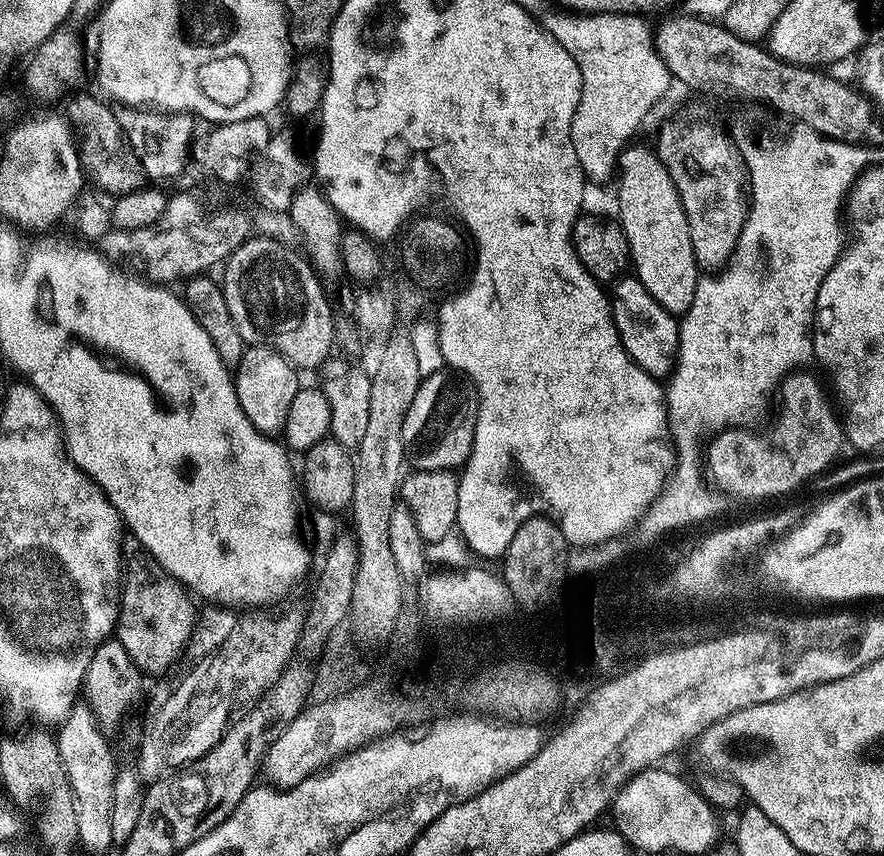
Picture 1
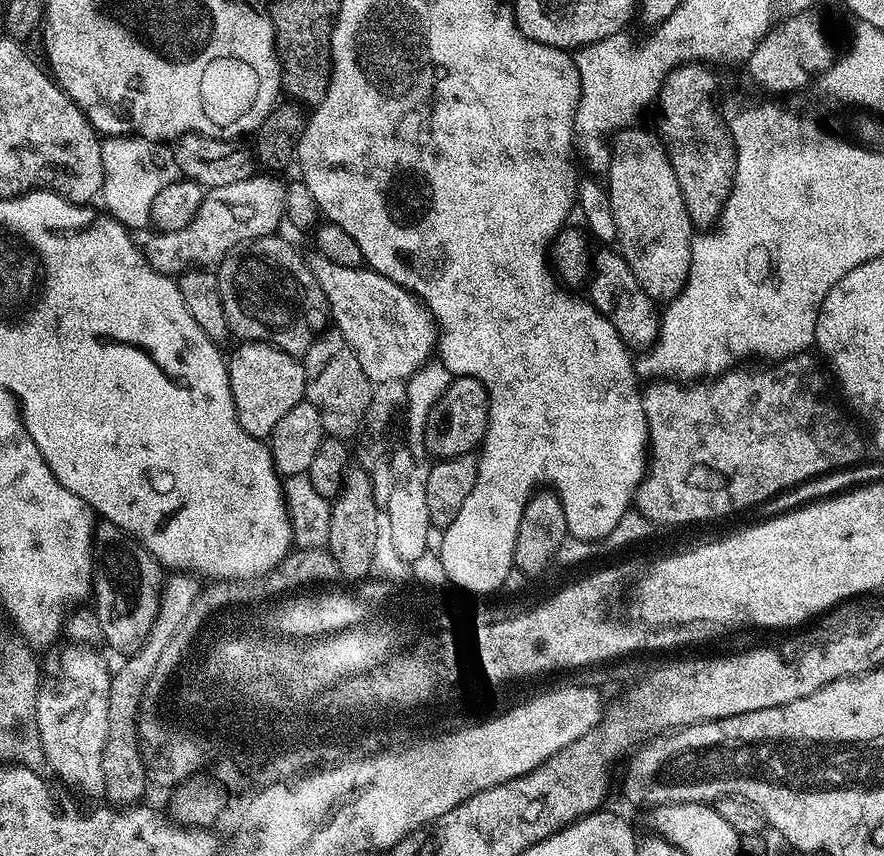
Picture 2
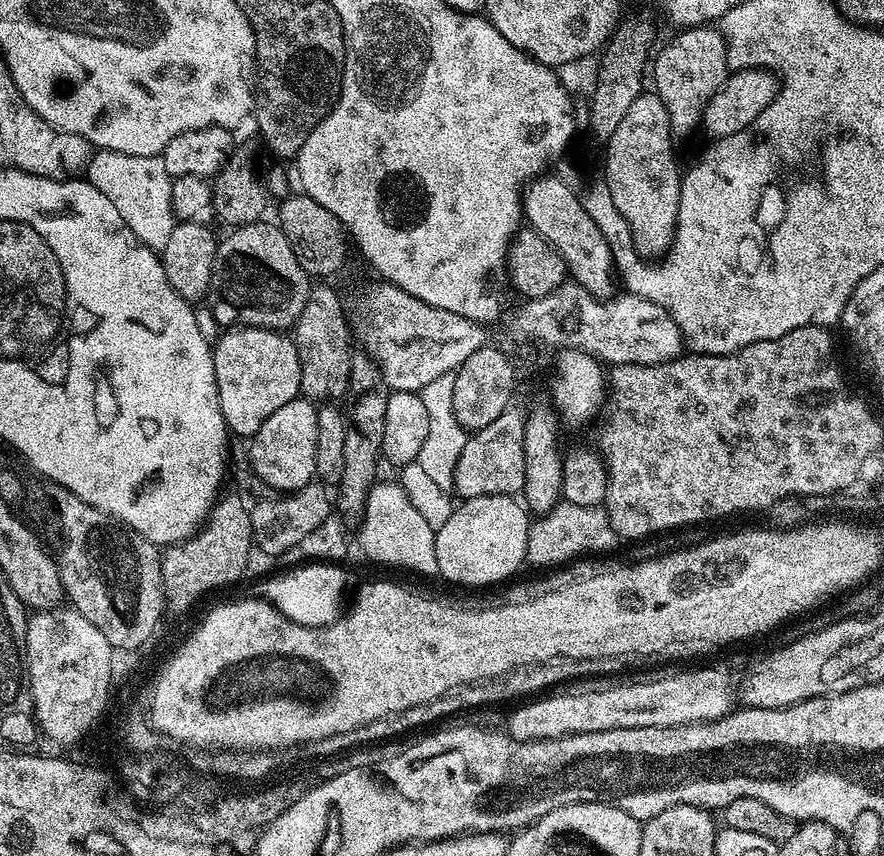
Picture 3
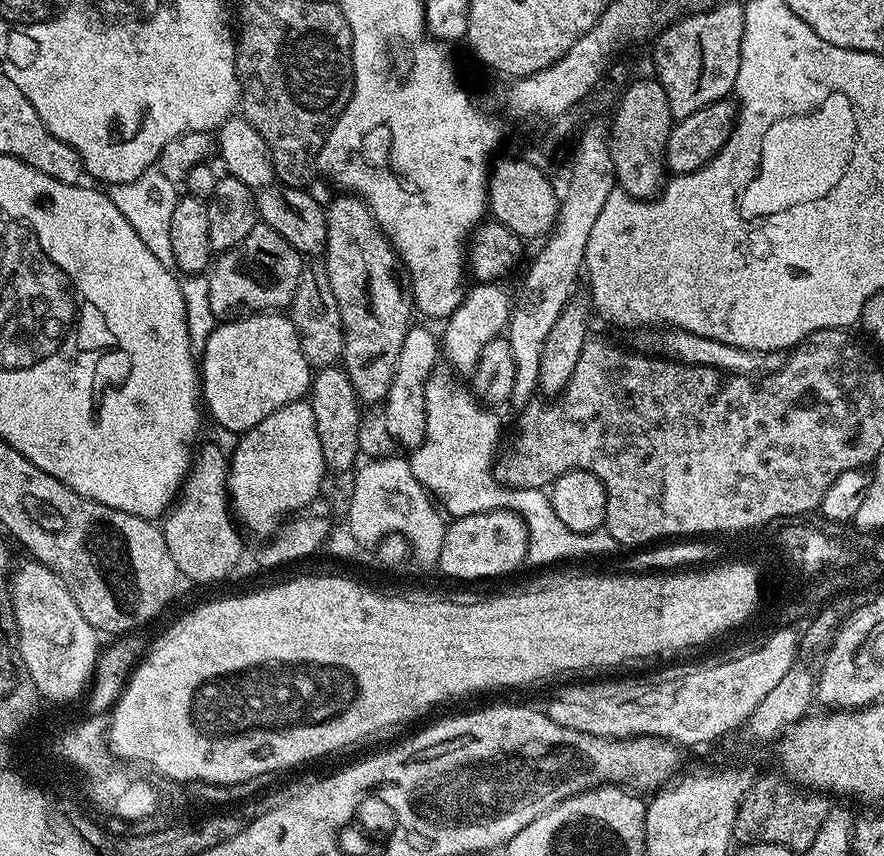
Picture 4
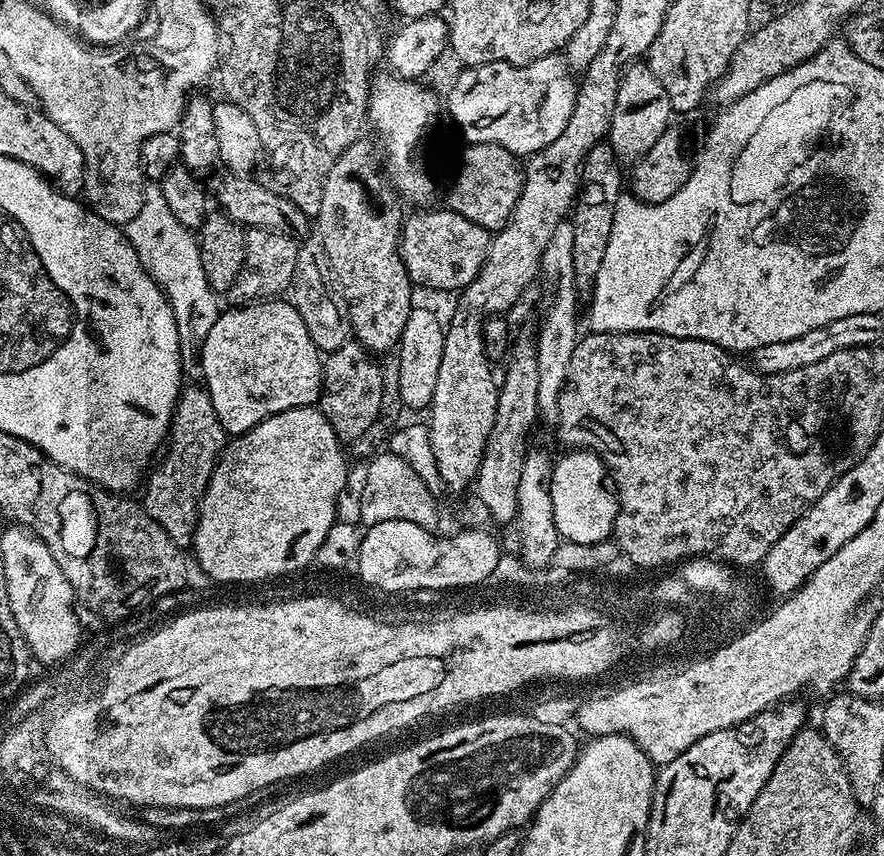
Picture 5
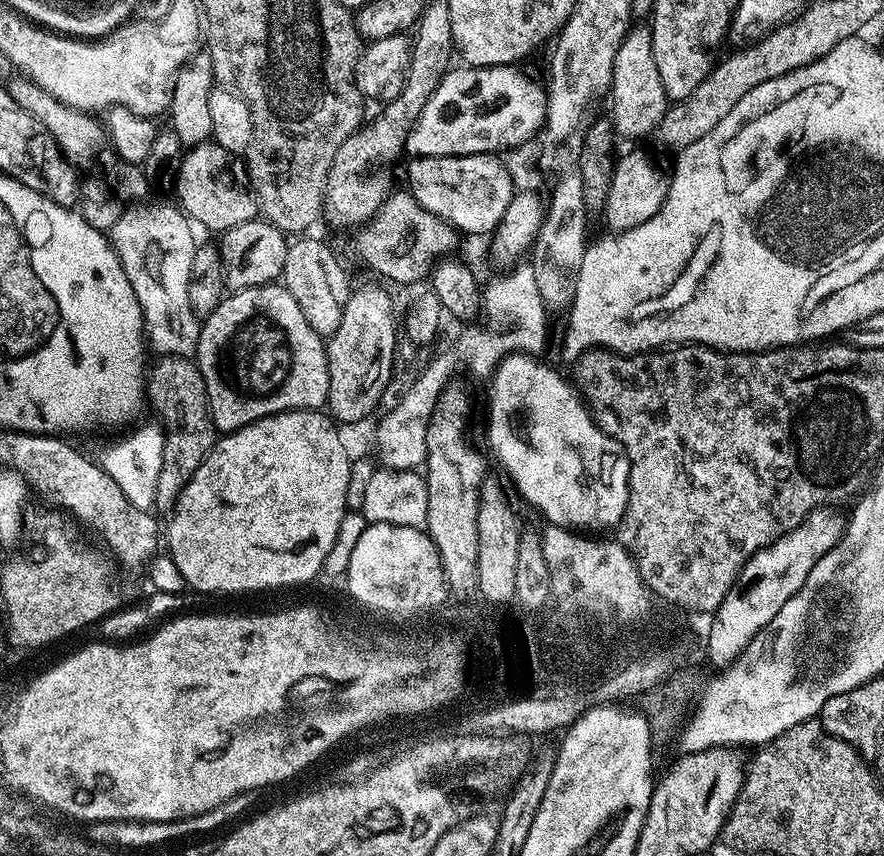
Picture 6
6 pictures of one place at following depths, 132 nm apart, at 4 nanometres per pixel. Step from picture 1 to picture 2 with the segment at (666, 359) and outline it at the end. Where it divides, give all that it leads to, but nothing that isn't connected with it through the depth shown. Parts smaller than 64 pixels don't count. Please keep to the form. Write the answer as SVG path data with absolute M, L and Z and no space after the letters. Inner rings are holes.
M619 251L595 253L590 279L586 285L586 296L593 306L608 318L614 330L618 330L622 342L629 349L648 350L655 345L662 323L657 301L650 299L646 290L642 290L638 278L634 278L634 270L630 270Z

